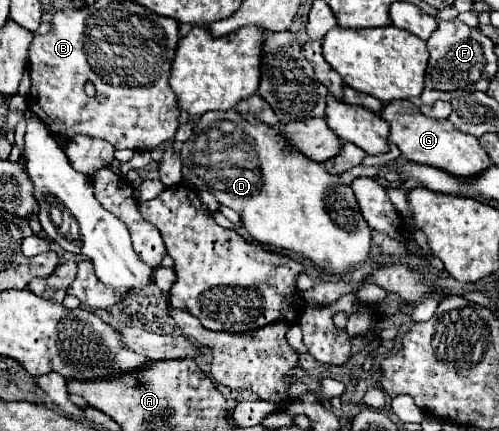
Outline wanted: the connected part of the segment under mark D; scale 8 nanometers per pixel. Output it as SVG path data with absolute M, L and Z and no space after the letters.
M236 109L204 113L194 123L192 137L182 147L182 163L182 175L196 185L198 191L212 193L222 205L240 213L242 227L254 241L310 257L318 267L328 267L336 275L352 271L358 263L368 259L370 227L358 209L352 187L342 185L340 177L328 173L322 163L288 147L284 135L266 127L260 119L250 123Z

